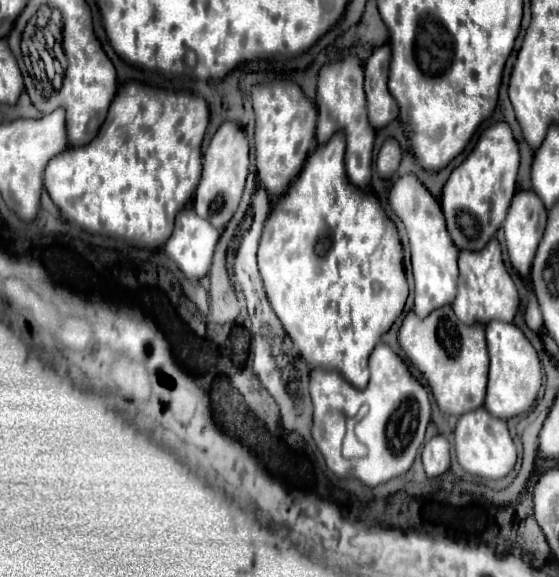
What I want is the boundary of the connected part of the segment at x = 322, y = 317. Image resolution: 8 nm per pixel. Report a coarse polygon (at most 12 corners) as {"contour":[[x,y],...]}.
{"contour":[[344,134],[264,224],[270,308],[310,366],[368,384],[402,244]]}

